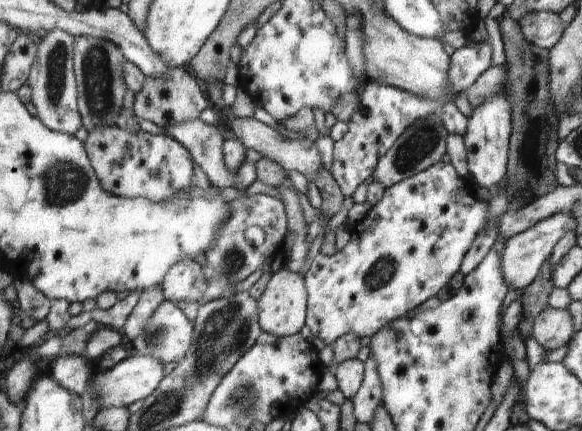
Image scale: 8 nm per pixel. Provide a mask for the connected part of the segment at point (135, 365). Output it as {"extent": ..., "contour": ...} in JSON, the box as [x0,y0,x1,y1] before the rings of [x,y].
{"extent":[92,356,163,408],"contour":[[[129,356],[119,362],[115,368],[104,371],[94,377],[92,388],[99,395],[102,408],[125,408],[131,406],[135,400],[143,400],[153,394],[163,378],[163,362],[153,356]]]}

